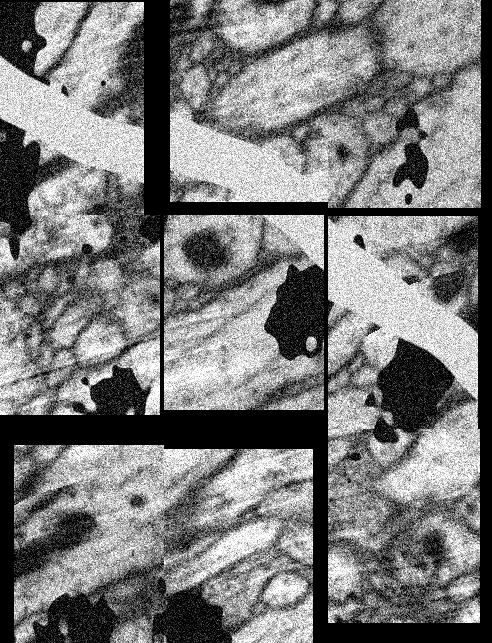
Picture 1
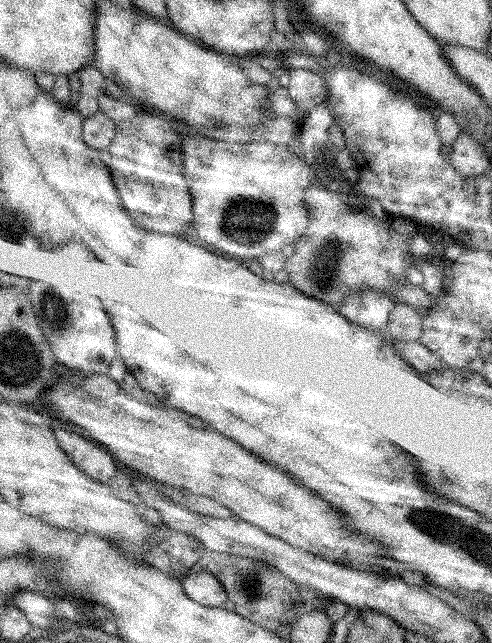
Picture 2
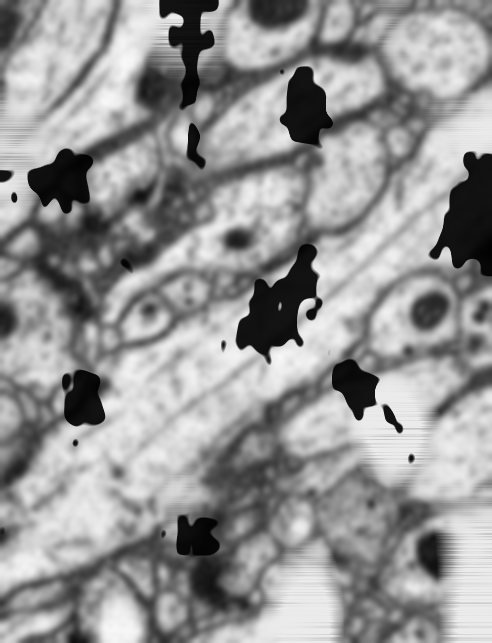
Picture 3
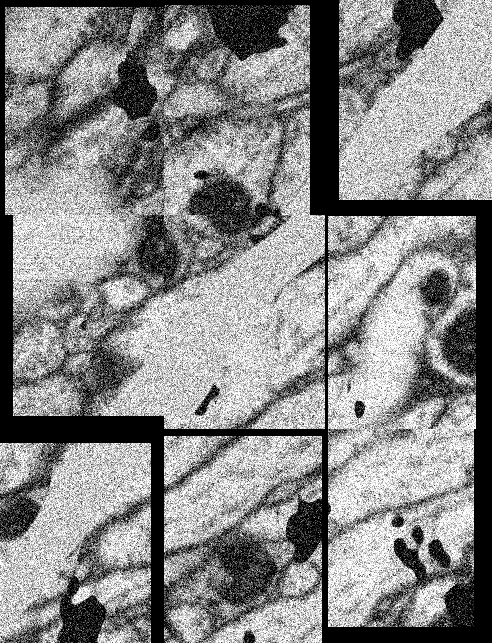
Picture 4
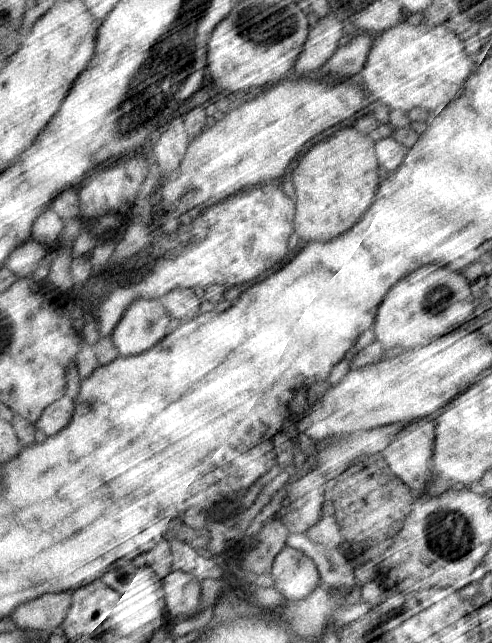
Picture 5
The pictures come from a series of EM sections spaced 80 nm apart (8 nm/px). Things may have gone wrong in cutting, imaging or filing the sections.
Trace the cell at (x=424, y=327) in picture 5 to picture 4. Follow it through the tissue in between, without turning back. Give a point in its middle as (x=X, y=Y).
(x=423, y=285)

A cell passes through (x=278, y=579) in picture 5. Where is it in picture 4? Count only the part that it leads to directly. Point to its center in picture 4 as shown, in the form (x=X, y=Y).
(x=298, y=579)

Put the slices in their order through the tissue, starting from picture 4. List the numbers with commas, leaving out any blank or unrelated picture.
4, 2, 1, 3, 5

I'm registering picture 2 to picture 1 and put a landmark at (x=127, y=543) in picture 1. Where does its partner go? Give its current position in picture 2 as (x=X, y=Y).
(x=379, y=534)

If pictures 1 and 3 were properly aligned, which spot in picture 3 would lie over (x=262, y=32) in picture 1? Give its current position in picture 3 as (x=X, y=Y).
(x=271, y=49)

